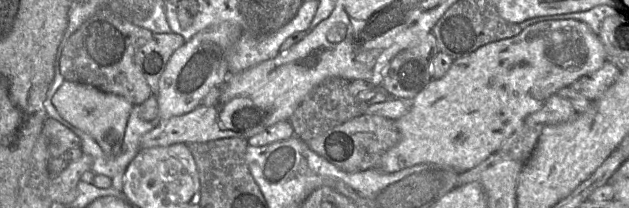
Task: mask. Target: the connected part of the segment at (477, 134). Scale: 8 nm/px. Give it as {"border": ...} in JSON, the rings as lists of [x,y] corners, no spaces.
{"border":[[[554,20],[540,22],[525,28],[518,35],[488,43],[479,47],[472,53],[453,61],[450,69],[439,79],[432,79],[410,102],[408,112],[396,120],[396,126],[401,134],[400,141],[388,150],[380,159],[374,169],[384,173],[395,173],[402,169],[422,163],[434,163],[448,166],[459,173],[466,172],[486,160],[494,152],[498,152],[501,145],[523,124],[525,118],[538,111],[551,96],[561,88],[570,86],[582,76],[597,71],[606,62],[605,52],[598,36],[583,22],[577,20]]]}

